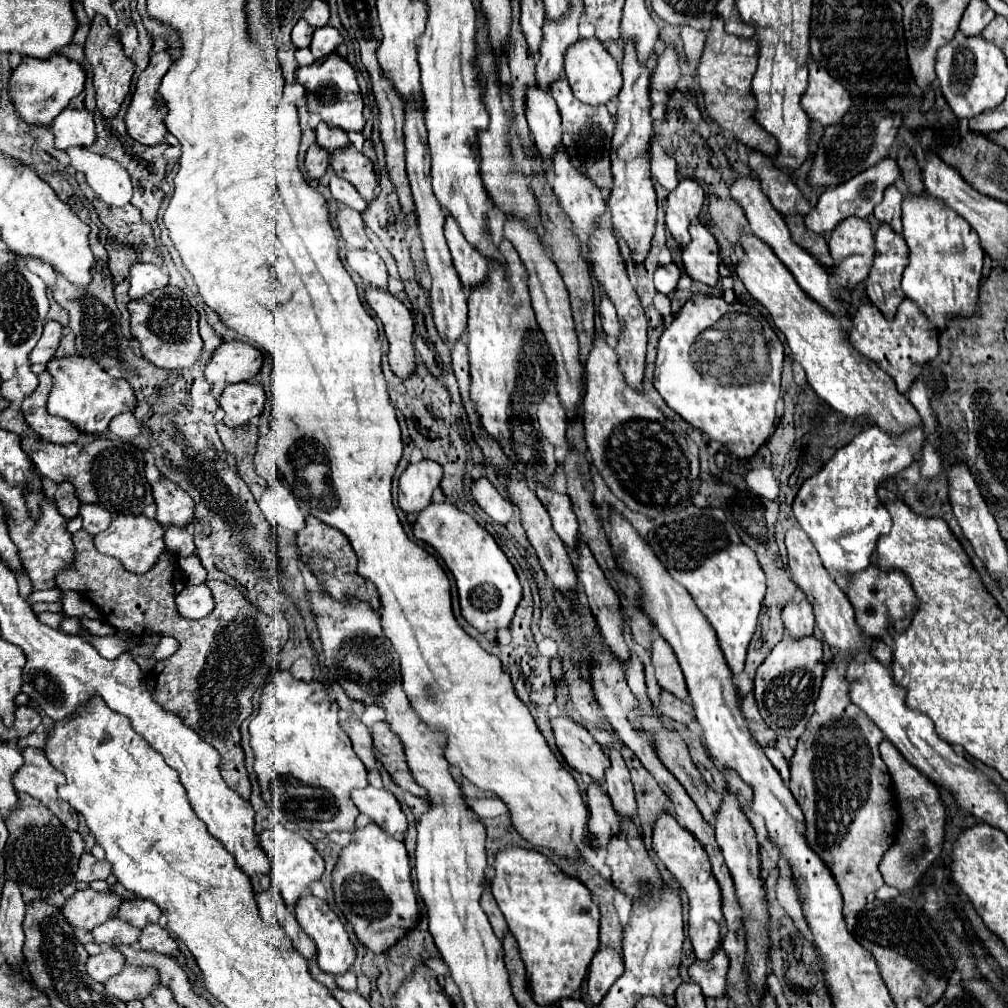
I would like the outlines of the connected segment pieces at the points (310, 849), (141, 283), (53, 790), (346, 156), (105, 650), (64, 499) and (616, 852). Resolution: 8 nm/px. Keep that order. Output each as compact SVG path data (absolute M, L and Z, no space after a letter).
M275 825L271 829L265 829L261 835L259 835L259 841L261 841L261 847L263 851L269 855L271 859L271 865L273 865L273 871L271 871L271 877L273 877L273 883L281 889L281 895L285 899L285 905L293 911L295 909L295 903L301 895L309 893L309 885L313 879L319 879L323 869L325 869L325 863L321 859L321 855L315 851L315 847L301 835L301 833L293 833L289 829L285 829L283 825Z
M133 263L131 265L131 299L141 299L145 293L159 289L161 285L169 283L169 275L163 267L153 263Z
M27 747L23 751L23 759L25 759L25 765L13 777L15 789L19 793L29 793L31 797L35 797L41 803L45 803L67 829L73 829L75 831L77 825L79 825L77 811L73 807L69 807L57 795L59 783L65 781L63 773L57 771L49 763L49 759L45 757L45 753L41 749Z
M347 145L343 149L337 149L331 155L331 167L339 177L353 183L353 187L361 193L361 197L367 203L373 201L375 197L373 189L377 187L377 175L375 175L371 159L359 153L353 145Z
M109 635L109 637L85 637L85 639L105 659L115 659L115 657L119 657L127 649L127 641L121 639L121 637L117 637L117 635Z
M67 481L59 483L57 485L57 491L55 491L55 503L57 503L57 509L59 513L65 517L65 519L73 519L77 517L79 513L79 499L77 495L73 493L73 485L69 485Z
M621 817L621 829L619 833L615 833L611 837L611 841L607 843L607 859L605 863L609 865L611 869L611 881L613 885L621 887L631 899L637 899L641 897L641 883L643 881L651 881L657 889L661 885L661 877L659 877L659 871L655 867L655 863L651 861L645 845L643 845L643 837L641 837L641 829L639 825L633 821L633 819L627 819L627 817Z

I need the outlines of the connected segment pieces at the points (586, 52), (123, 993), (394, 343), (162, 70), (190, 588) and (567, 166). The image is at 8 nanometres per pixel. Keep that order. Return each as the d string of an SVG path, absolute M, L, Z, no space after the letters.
M597 37L579 39L575 45L569 45L569 49L565 51L565 75L573 95L589 105L605 105L609 99L617 97L623 81L617 61L607 53Z
M127 965L121 973L105 983L105 989L109 995L115 995L127 1003L133 999L145 999L157 985L159 977L155 969L137 969L133 965Z
M367 289L367 303L383 323L389 341L389 365L391 371L405 379L415 371L415 347L413 347L413 317L411 311L391 293Z
M153 53L147 69L139 75L131 103L127 107L127 133L141 145L159 145L165 141L167 129L161 121L161 101L157 101L157 85L167 73L173 57L169 53Z
M187 585L177 595L177 609L187 619L201 619L213 609L213 595L207 585Z
M559 143L559 147L555 151L557 153L553 155L553 179L551 179L553 191L559 197L561 207L569 215L571 223L575 225L575 229L585 237L585 235L589 235L593 231L593 225L599 221L599 215L603 215L603 211L605 211L605 199L603 199L599 187L585 173L581 173L579 169L575 169L571 165L569 155L565 153L563 143Z

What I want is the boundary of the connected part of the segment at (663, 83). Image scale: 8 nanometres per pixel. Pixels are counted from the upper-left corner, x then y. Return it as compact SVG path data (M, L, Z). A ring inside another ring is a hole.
M667 47L663 57L657 63L657 69L653 71L651 101L665 105L669 99L669 89L679 81L679 77L681 77L681 73L679 73L679 65L677 65L677 53L673 47Z

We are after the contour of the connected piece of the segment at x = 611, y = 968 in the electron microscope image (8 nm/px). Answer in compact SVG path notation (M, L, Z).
M599 949L591 961L589 971L589 995L593 1003L601 1003L605 993L611 989L611 985L617 981L617 977L623 973L623 961L621 955L613 949Z

